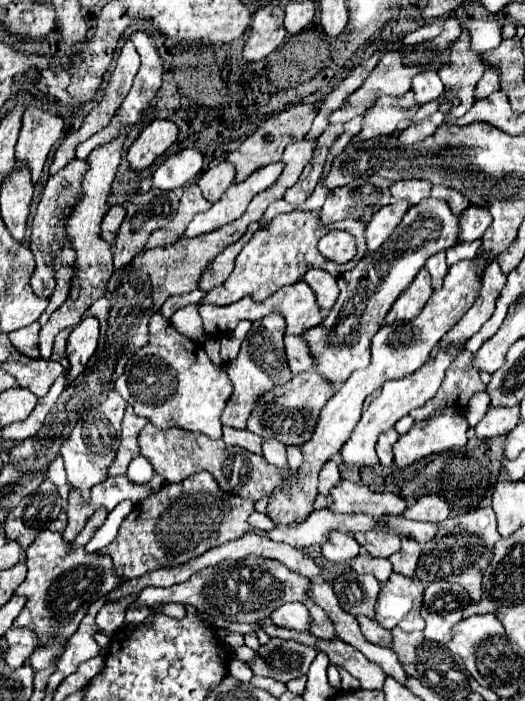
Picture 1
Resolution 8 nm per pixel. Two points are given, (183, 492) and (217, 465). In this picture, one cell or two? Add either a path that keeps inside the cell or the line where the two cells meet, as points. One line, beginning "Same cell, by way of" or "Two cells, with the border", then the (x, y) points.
Two cells, with the border (166, 483), (179, 483), (197, 472), (207, 471), (213, 475), (213, 478), (215, 478), (223, 492), (236, 494), (243, 498), (252, 498), (256, 501)

